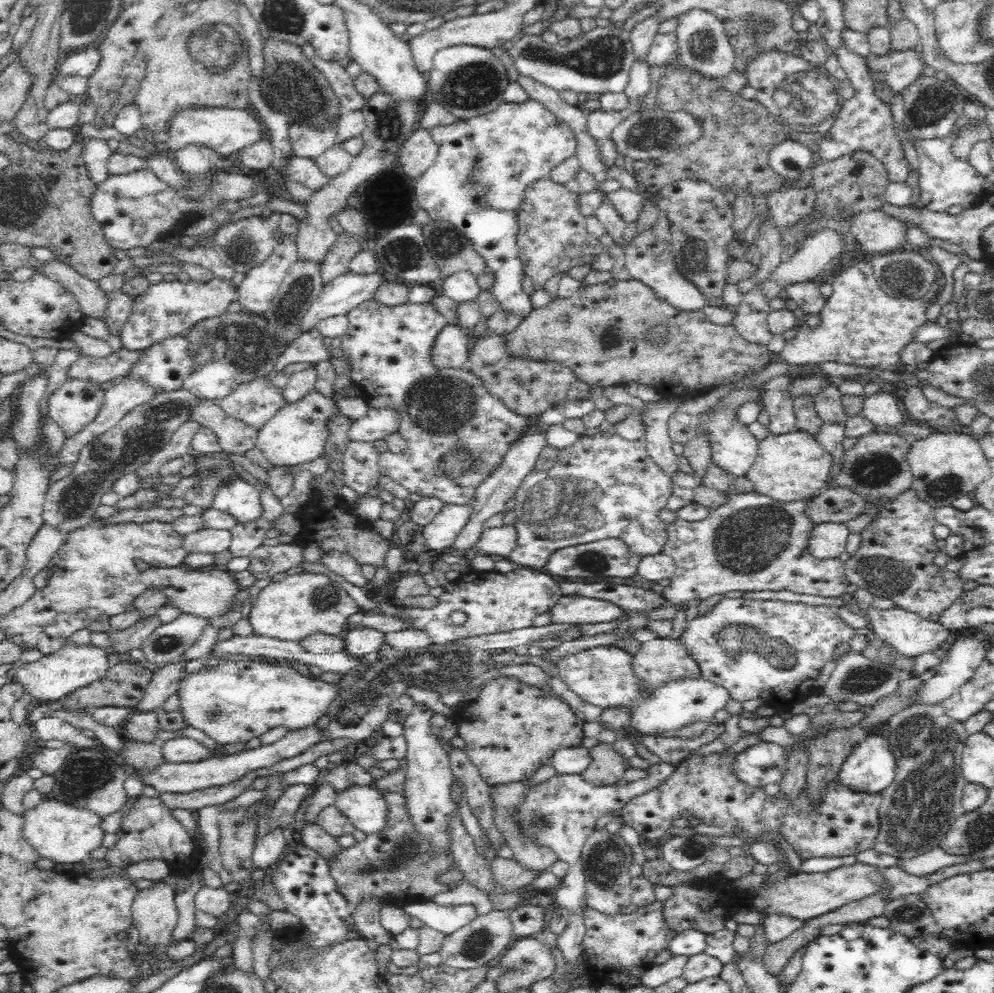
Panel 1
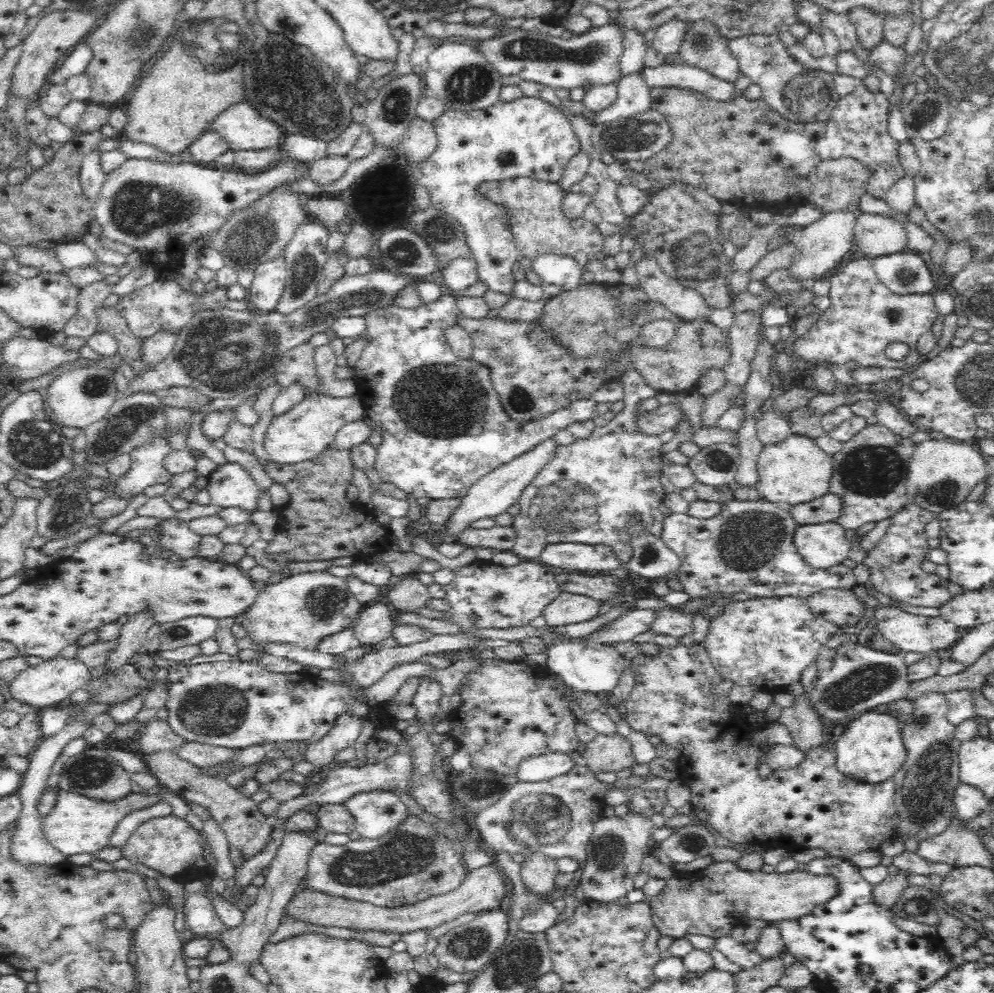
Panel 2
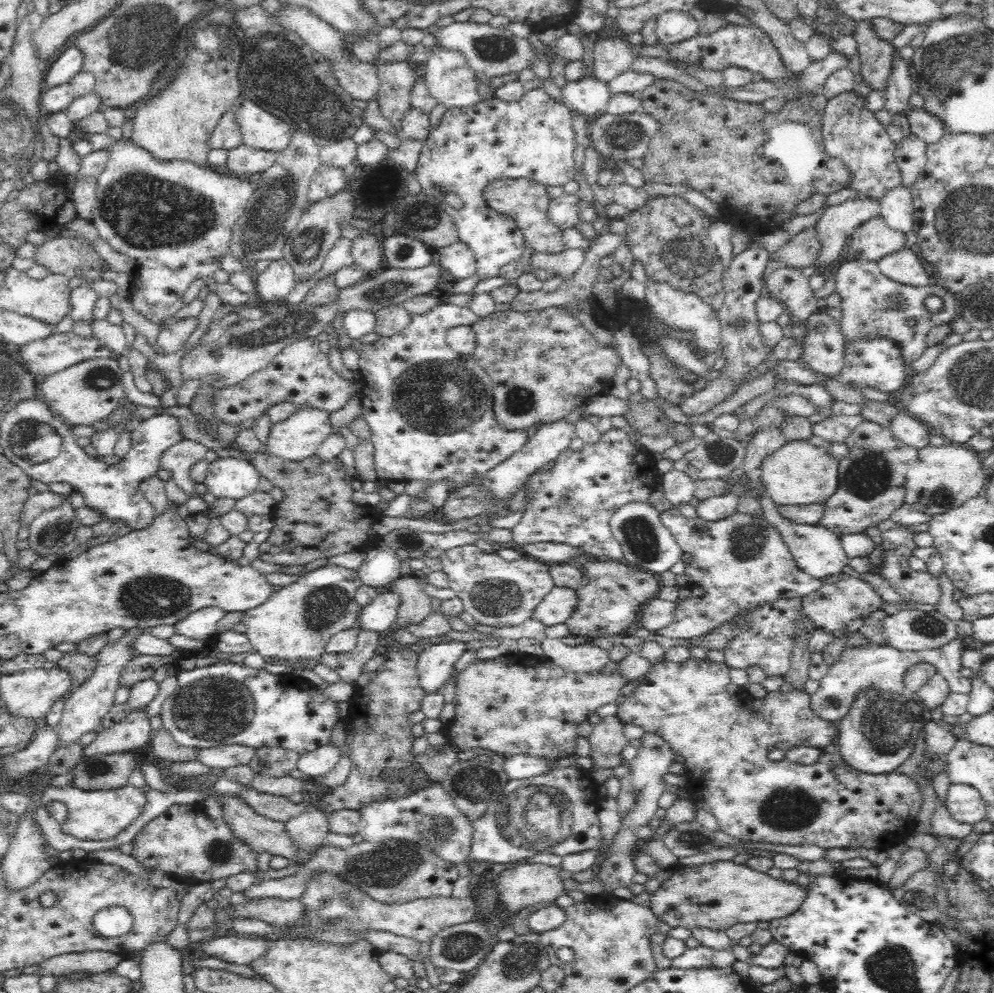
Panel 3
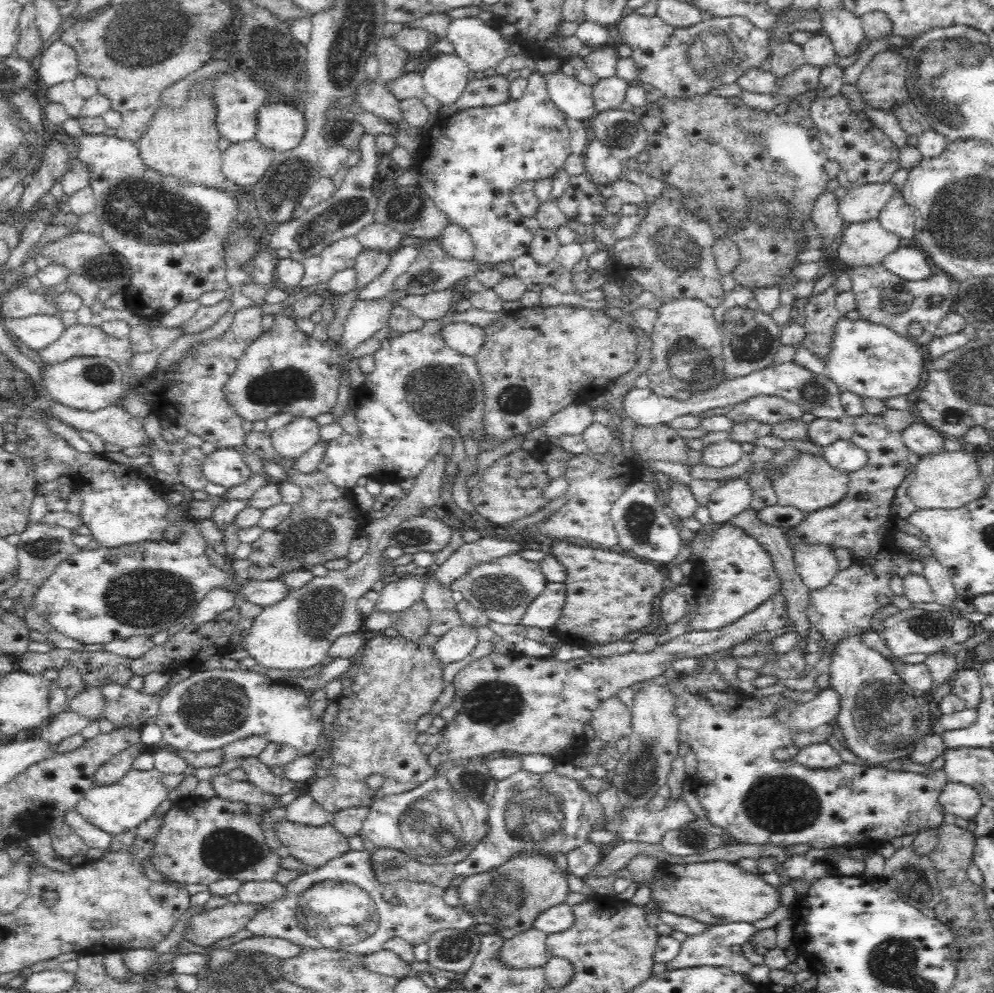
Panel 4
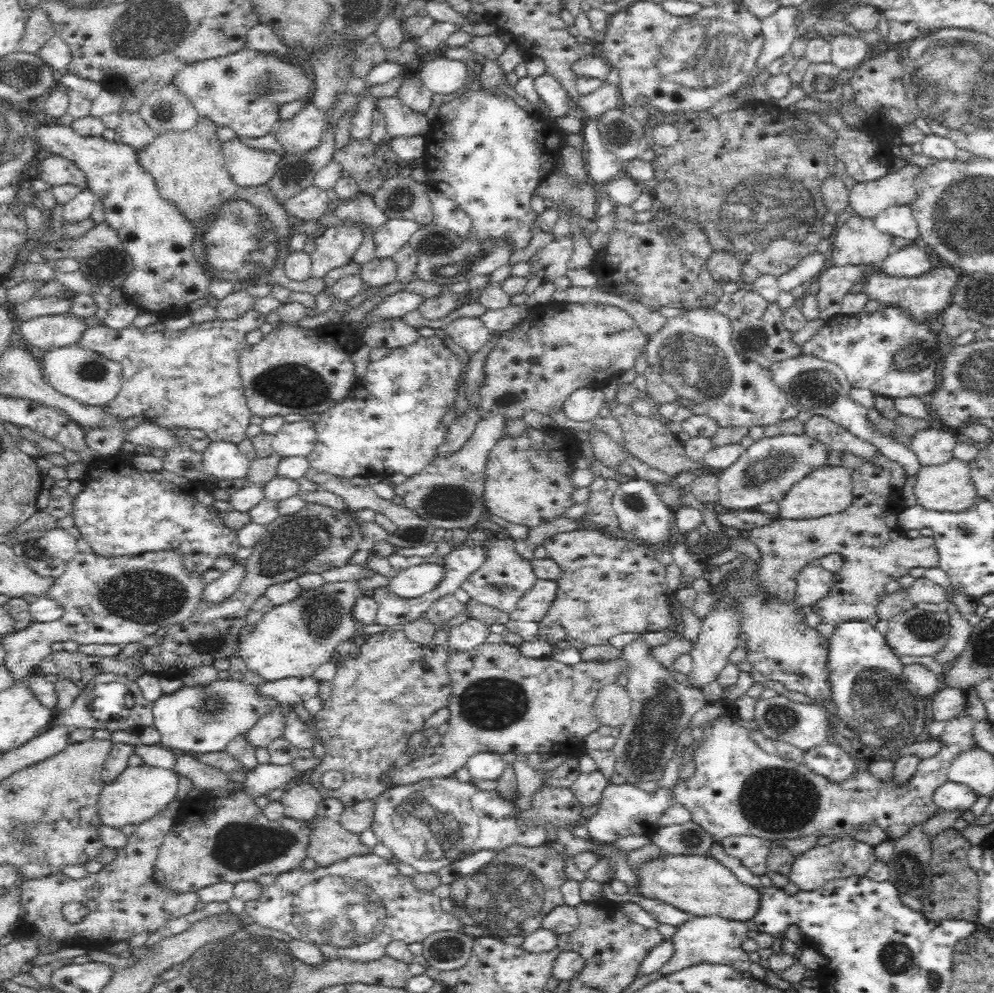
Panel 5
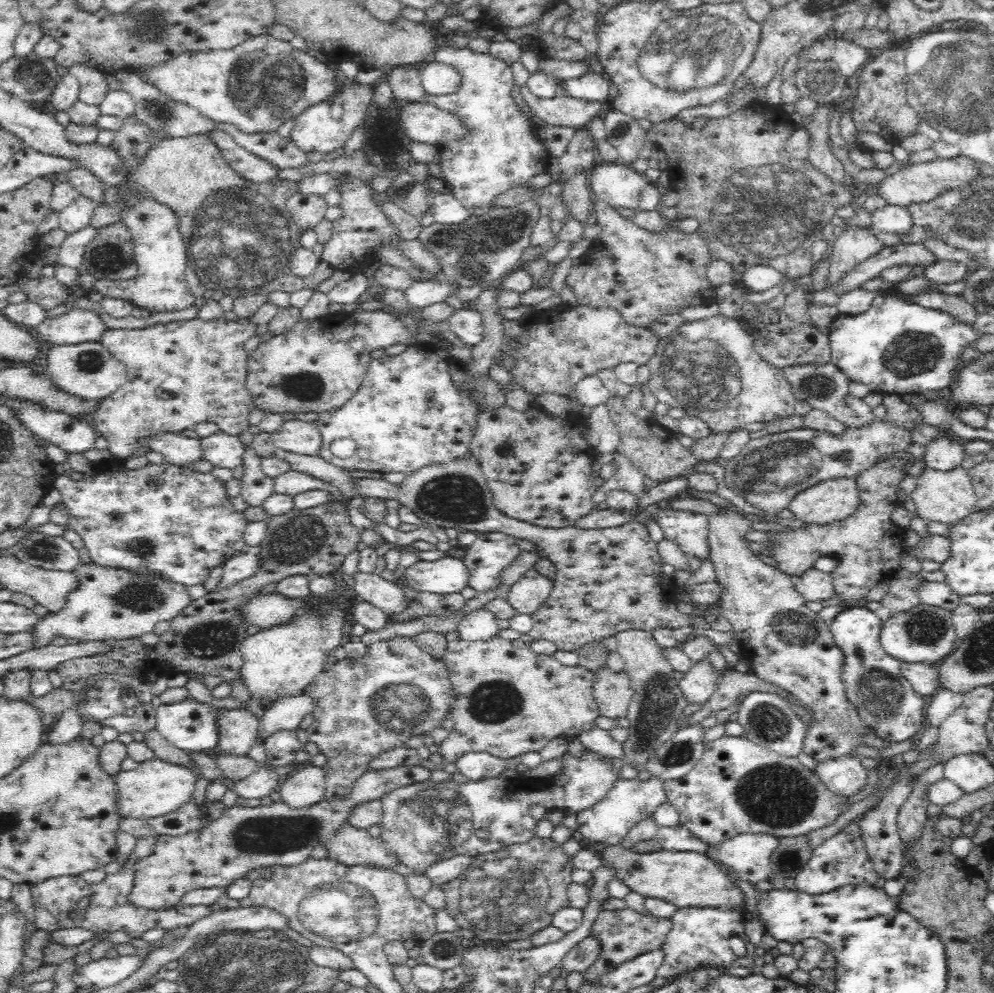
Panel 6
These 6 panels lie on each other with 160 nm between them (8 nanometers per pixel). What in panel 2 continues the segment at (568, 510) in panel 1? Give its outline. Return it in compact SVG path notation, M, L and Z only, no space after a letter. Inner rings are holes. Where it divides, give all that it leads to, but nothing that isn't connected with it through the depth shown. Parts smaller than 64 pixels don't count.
M631 364L631 369L622 375L620 384L623 388L624 408L614 415L605 426L596 427L588 436L576 438L568 446L560 446L555 449L554 457L548 460L548 464L536 473L530 484L522 490L517 502L520 504L520 512L514 515L513 529L517 537L515 545L511 550L521 560L534 560L538 562L541 552L549 544L574 543L574 544L605 544L611 546L616 556L624 563L633 557L631 545L631 535L629 530L628 518L634 516L654 537L662 536L663 522L665 517L660 513L660 504L664 502L667 494L660 483L662 474L662 455L661 450L674 434L669 430L662 434L646 436L636 429L636 416L641 412L636 409L636 404L645 397L654 397L658 392L634 371L635 364Z

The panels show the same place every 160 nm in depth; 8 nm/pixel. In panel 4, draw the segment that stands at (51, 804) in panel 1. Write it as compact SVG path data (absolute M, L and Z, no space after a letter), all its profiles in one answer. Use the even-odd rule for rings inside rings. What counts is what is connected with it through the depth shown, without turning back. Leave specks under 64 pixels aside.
M162 751L153 753L155 769L151 771L138 771L130 769L121 780L115 784L93 787L84 793L76 803L76 812L94 827L112 836L130 829L135 829L140 823L152 816L158 804L166 802L169 790L160 783L161 774L188 774L191 771L189 764L178 755Z

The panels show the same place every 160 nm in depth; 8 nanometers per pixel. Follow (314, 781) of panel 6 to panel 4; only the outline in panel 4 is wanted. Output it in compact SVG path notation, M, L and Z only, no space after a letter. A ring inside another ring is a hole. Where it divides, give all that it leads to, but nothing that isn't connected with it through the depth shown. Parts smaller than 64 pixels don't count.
M300 794L285 806L285 819L308 827L321 827L330 822L331 816L309 795Z

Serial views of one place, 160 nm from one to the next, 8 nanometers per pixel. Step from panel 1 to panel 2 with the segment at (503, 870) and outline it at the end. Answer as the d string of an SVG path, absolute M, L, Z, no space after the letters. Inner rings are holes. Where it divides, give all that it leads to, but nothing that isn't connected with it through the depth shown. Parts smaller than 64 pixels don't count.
M494 863L484 865L470 871L462 880L462 884L452 892L393 909L377 907L370 903L353 901L318 891L315 893L295 893L286 905L285 914L300 921L308 921L313 925L326 927L364 929L365 931L381 930L399 932L402 935L421 929L432 931L455 918L461 917L462 914L481 913L505 906L508 902L508 890L506 889L506 880L503 877L500 869Z

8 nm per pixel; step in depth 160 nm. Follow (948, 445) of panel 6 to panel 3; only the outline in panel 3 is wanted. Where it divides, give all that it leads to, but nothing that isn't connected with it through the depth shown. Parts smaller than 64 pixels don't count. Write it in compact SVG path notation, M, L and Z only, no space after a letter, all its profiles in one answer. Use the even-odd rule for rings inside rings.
M903 409L890 416L888 426L892 434L903 444L916 450L929 446L928 438L931 429L926 424L912 418Z

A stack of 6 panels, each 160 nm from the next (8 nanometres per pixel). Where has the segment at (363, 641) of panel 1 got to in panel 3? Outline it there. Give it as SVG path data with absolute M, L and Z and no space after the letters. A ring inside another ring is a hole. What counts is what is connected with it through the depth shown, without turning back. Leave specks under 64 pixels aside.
M382 589L370 604L361 607L358 620L360 630L372 631L386 638L395 628L399 604L398 594Z

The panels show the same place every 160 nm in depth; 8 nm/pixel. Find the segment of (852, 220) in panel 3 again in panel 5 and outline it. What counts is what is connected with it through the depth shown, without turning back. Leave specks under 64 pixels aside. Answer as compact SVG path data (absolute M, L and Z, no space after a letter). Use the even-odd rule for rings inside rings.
M908 165L879 180L856 184L849 190L850 209L862 218L873 219L890 206L910 205L916 199L915 179L920 170L920 166Z

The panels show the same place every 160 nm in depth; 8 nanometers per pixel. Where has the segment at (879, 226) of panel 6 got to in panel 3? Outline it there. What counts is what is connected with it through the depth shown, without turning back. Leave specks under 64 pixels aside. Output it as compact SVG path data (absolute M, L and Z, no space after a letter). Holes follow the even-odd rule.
M903 185L890 190L879 202L881 216L890 228L904 234L913 230L913 199L908 187Z

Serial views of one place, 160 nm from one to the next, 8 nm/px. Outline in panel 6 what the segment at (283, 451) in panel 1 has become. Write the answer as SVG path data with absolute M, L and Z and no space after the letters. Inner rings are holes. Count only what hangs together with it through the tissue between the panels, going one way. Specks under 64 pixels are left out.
M298 419L283 421L270 440L275 449L300 456L317 456L321 448L321 432L316 423Z

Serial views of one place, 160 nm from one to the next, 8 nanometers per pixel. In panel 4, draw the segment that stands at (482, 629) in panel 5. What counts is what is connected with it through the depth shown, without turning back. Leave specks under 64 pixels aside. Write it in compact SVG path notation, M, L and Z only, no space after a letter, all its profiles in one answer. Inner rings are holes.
M462 624L446 632L431 648L436 659L445 667L464 659L475 649L477 643L475 627Z

